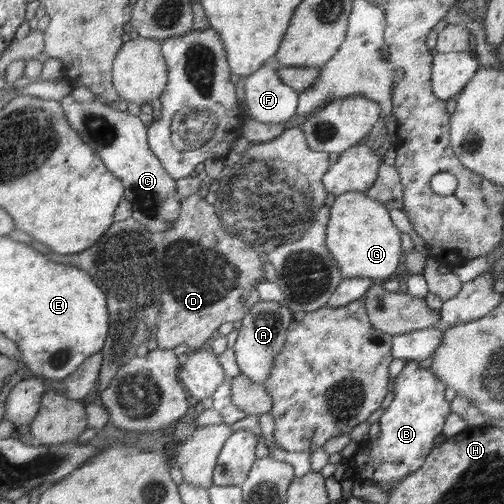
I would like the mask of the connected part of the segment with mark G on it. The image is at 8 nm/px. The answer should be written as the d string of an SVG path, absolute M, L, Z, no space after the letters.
M350 191L344 195L335 196L334 203L330 206L332 214L330 221L330 252L341 268L342 278L386 278L398 268L402 260L402 248L400 248L400 230L390 222L388 210L384 208L382 201L374 200L366 193Z

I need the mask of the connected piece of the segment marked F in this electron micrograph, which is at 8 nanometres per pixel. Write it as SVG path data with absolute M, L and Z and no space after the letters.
M273 62L245 77L244 90L248 116L256 122L284 124L297 112L298 91L281 79Z

